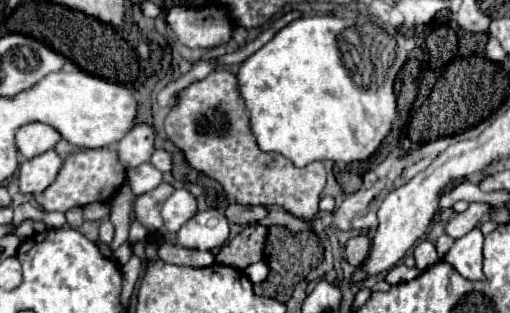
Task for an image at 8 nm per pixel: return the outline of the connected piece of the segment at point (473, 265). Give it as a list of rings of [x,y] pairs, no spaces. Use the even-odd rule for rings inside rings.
[[[475,227],[467,235],[455,239],[443,261],[449,263],[455,271],[459,271],[459,275],[463,275],[465,279],[483,281],[485,275],[481,271],[481,263],[483,263],[481,247],[483,247],[483,235],[479,227]]]

